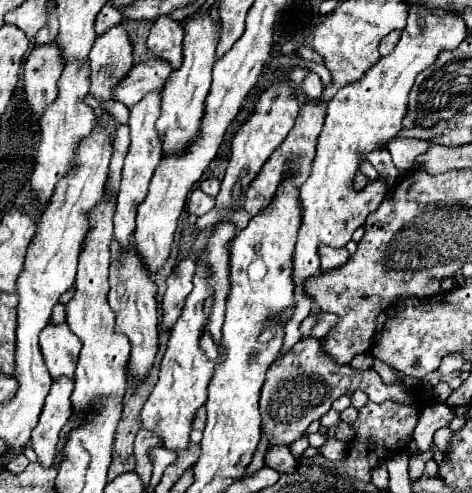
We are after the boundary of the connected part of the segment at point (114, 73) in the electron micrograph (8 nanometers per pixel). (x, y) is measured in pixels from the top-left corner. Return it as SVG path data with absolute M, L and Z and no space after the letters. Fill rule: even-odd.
M114 26L98 36L88 58L92 68L90 94L110 100L114 86L132 68L132 44L124 26Z

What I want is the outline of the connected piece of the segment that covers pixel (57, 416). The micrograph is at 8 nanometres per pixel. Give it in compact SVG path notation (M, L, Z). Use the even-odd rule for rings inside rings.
M62 376L52 380L46 404L40 414L40 422L32 432L32 448L38 454L38 462L42 466L52 466L58 434L72 414L72 402L70 402L72 388L74 388L72 378Z

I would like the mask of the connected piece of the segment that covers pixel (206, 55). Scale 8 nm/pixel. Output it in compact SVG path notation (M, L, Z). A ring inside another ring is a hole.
M208 10L196 12L182 24L182 28L184 28L184 40L182 40L184 62L166 80L166 86L162 90L162 116L156 122L156 128L162 136L164 154L182 152L198 136L198 124L202 122L204 114L204 100L210 90L210 72L216 60L214 50L218 44L218 26L210 18Z

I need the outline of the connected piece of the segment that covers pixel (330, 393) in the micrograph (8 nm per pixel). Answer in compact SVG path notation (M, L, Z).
M302 338L296 342L282 358L278 358L270 370L266 372L266 380L262 384L260 394L260 414L262 414L262 436L258 442L258 450L254 452L252 466L260 470L264 466L264 456L270 446L284 446L300 436L304 436L304 430L314 422L320 420L328 410L330 404L342 396L348 390L362 390L372 402L400 402L400 404L412 404L414 394L404 388L402 384L384 384L380 374L376 370L358 372L350 366L338 366L320 350L320 342L316 338Z

